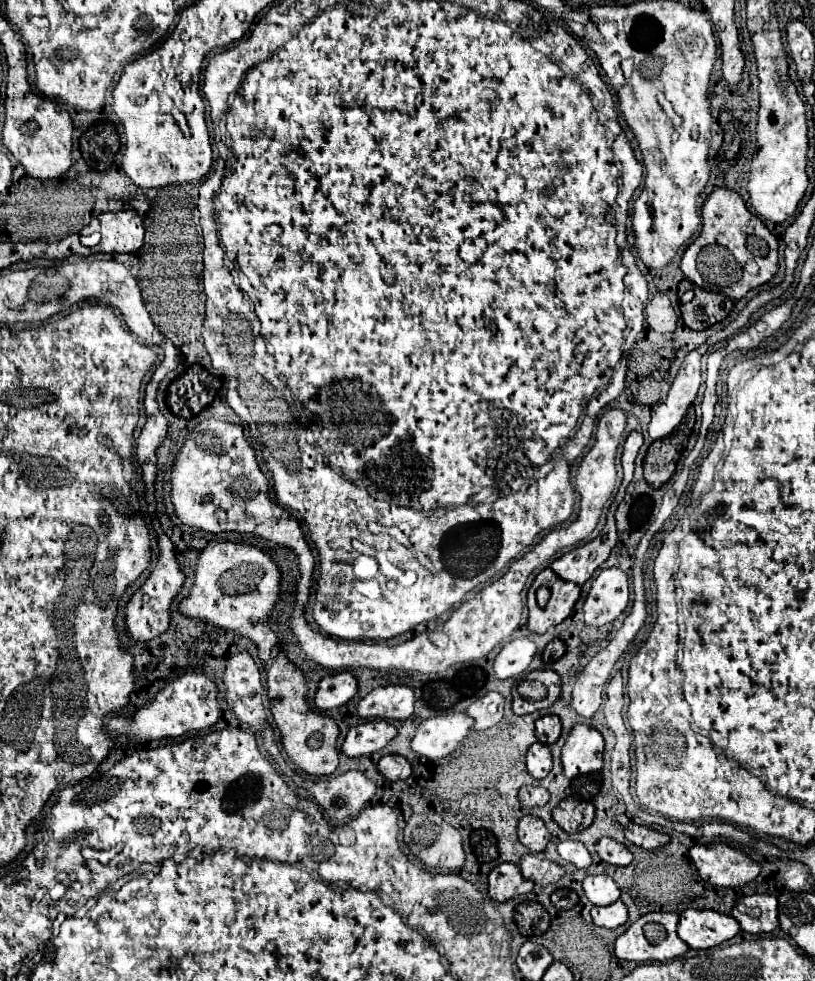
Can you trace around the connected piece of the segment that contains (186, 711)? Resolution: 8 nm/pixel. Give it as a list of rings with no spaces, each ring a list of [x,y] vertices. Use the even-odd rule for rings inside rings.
[[[186,673],[170,683],[164,691],[160,691],[150,703],[134,713],[134,719],[112,717],[110,719],[110,733],[126,735],[130,739],[162,739],[162,737],[180,737],[188,731],[200,731],[212,727],[220,719],[220,705],[218,705],[218,687],[206,675]]]

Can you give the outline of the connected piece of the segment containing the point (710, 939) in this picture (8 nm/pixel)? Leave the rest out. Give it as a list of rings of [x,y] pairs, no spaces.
[[[686,909],[678,923],[678,935],[690,949],[716,947],[738,933],[740,925],[732,915],[712,909]]]

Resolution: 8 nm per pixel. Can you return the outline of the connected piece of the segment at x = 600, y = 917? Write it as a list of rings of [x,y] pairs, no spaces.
[[[616,901],[606,907],[592,907],[592,919],[598,927],[616,929],[628,921],[628,909],[622,901]]]

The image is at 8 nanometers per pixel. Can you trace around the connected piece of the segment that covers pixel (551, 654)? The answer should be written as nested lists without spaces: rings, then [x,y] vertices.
[[[554,639],[554,641],[550,641],[550,643],[546,645],[542,657],[544,657],[544,661],[556,661],[556,659],[560,659],[564,653],[566,653],[566,645],[564,645],[564,641]]]

